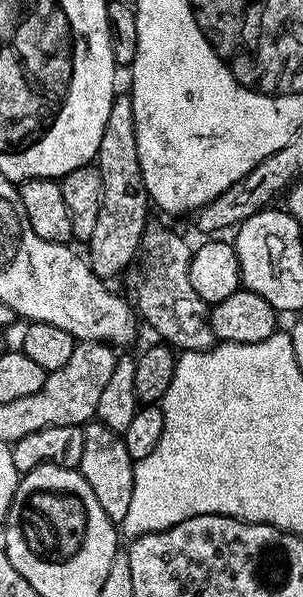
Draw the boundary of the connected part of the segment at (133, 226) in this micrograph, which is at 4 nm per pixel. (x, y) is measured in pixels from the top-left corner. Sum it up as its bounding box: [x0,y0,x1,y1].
[88,95,152,278]

